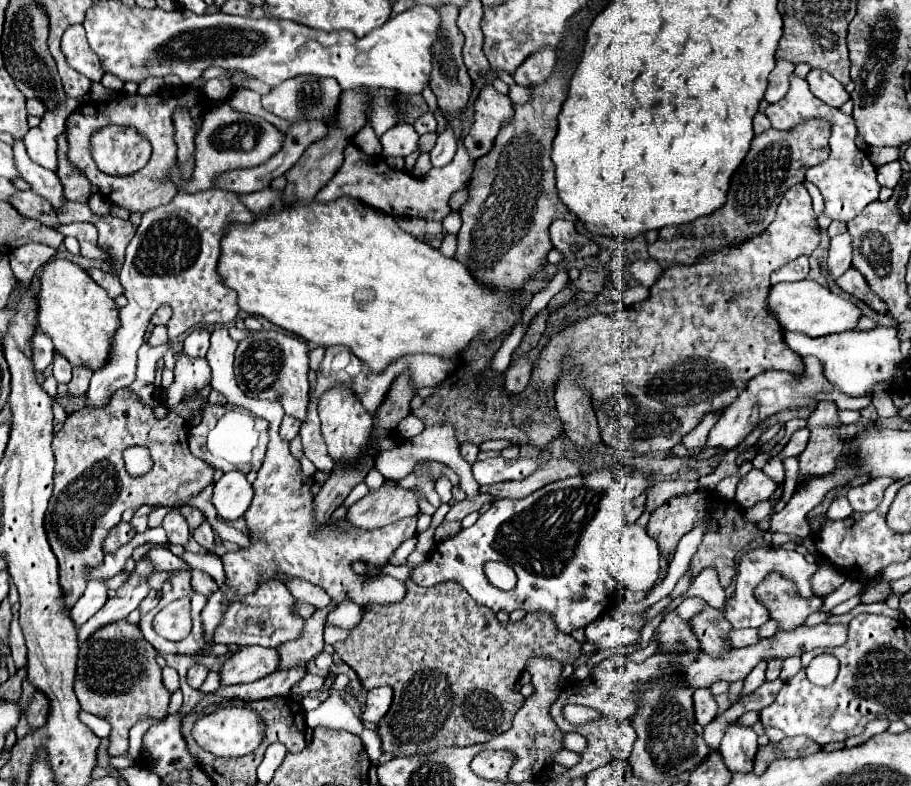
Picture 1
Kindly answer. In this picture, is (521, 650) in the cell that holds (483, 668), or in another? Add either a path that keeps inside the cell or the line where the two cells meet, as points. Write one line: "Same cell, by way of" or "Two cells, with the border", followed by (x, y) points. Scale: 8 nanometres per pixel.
Same cell, by way of (500, 655)

